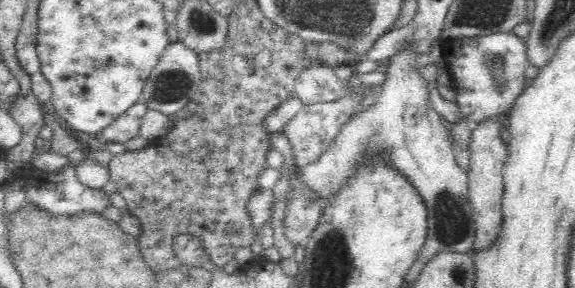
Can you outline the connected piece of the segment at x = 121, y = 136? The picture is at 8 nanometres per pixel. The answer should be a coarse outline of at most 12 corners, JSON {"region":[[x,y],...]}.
{"region":[[135,101],[102,131],[106,140],[125,143],[138,136],[147,110]]}

